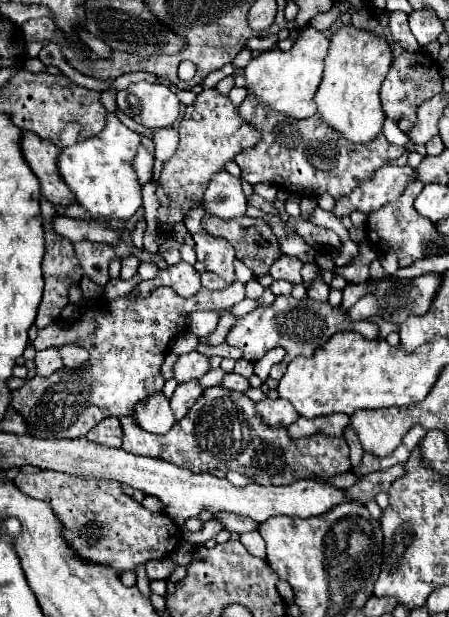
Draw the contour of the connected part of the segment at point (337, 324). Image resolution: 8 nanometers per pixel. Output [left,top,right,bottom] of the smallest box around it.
[226,295,378,363]

